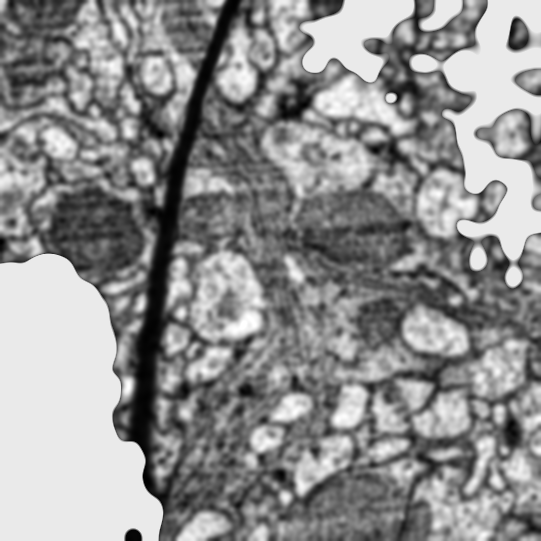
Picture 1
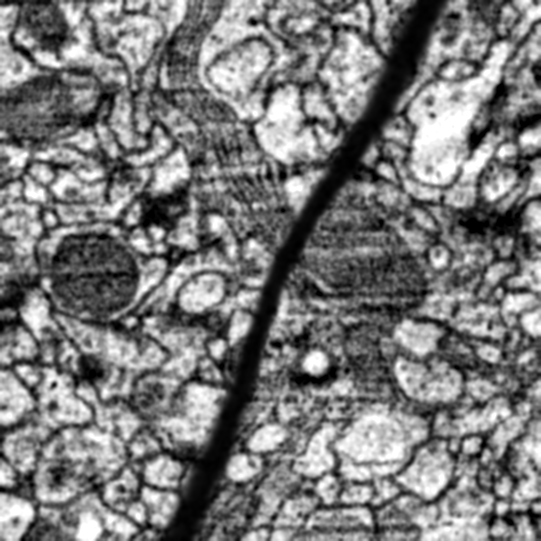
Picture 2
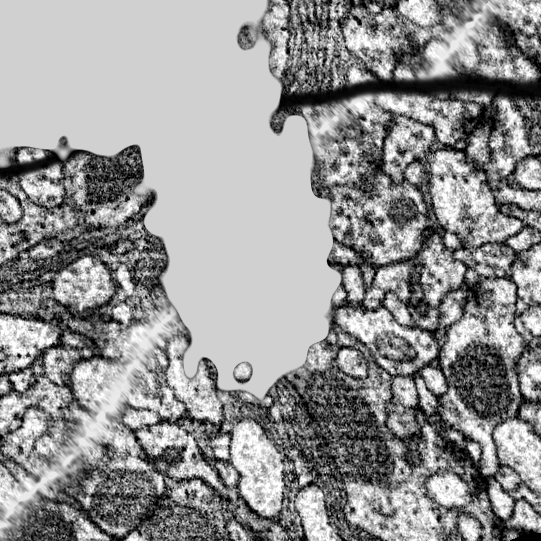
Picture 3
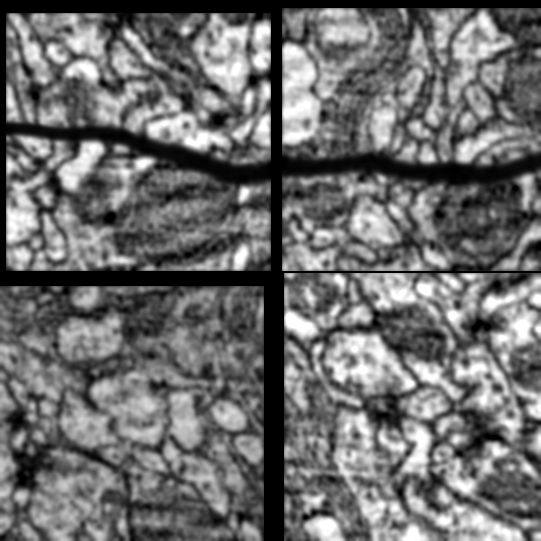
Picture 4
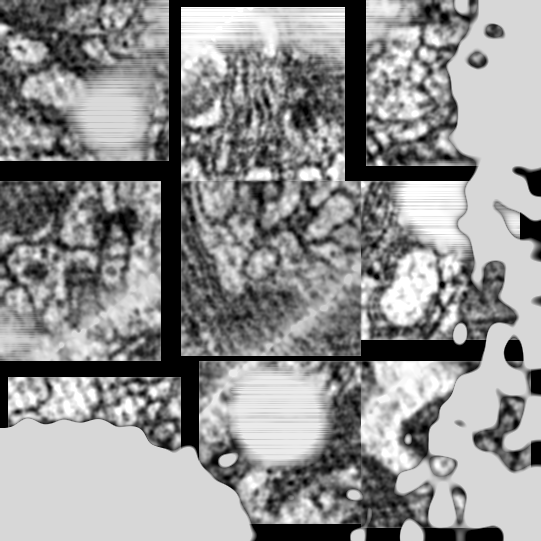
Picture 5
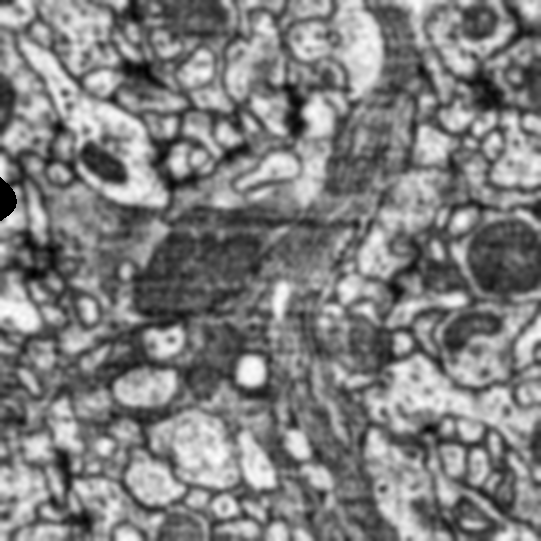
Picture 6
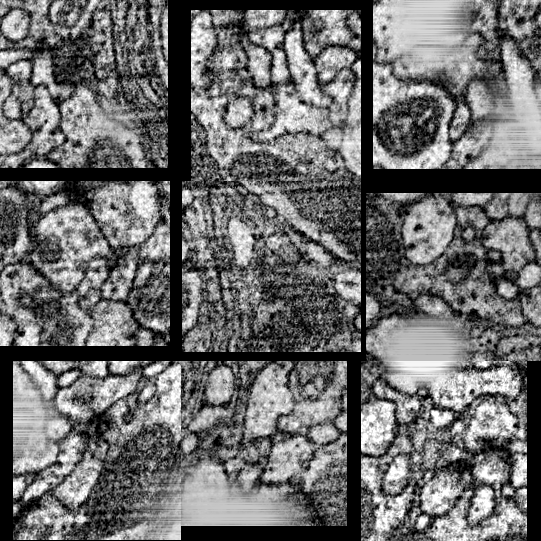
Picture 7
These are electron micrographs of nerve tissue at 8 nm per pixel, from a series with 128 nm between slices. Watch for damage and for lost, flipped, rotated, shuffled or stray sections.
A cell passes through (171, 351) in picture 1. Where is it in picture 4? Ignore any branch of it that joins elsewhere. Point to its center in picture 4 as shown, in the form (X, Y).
(362, 316)

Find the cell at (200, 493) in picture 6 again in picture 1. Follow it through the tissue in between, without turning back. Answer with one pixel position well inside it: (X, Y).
(464, 456)

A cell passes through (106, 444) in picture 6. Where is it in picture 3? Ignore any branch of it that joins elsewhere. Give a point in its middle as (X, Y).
(67, 339)

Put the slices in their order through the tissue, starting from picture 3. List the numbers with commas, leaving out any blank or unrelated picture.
3, 7, 5, 6, 2, 4, 1

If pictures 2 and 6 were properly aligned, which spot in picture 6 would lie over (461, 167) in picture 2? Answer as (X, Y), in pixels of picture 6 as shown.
(92, 183)

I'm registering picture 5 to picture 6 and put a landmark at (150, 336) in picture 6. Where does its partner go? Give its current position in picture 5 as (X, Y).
(48, 42)

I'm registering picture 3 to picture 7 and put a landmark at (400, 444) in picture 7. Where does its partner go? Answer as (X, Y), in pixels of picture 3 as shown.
(69, 409)

